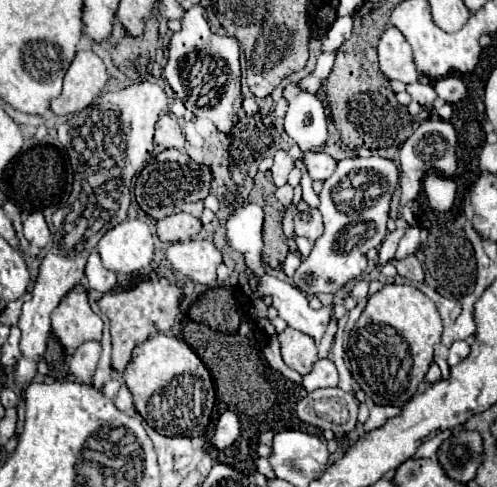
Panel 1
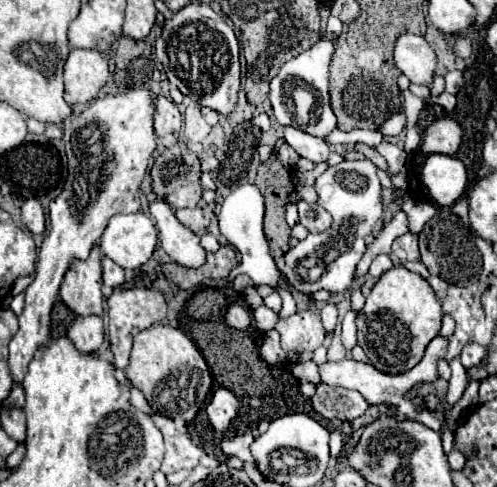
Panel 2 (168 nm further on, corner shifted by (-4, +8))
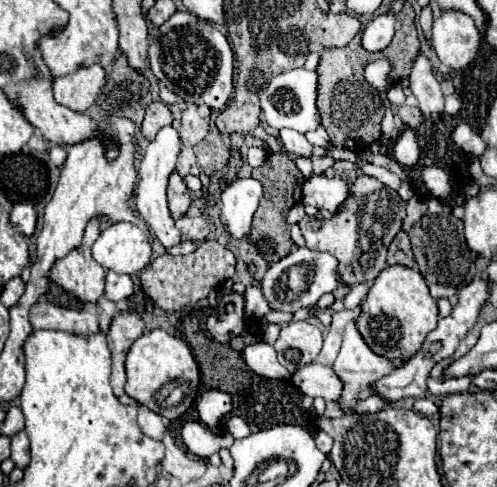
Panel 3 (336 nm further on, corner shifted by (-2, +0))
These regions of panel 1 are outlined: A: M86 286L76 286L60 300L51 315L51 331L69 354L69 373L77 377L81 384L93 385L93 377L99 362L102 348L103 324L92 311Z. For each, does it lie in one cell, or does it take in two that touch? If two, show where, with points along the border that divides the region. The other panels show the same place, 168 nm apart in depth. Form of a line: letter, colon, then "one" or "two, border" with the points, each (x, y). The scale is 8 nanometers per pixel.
A: two, border (99, 341), (87, 339), (71, 355)

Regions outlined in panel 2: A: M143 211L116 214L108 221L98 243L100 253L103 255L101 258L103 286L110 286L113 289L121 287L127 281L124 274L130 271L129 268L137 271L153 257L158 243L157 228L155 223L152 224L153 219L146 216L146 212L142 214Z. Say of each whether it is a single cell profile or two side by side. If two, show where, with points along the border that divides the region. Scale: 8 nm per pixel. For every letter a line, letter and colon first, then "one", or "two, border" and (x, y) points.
A: two, border (103, 256), (109, 257), (127, 270)

